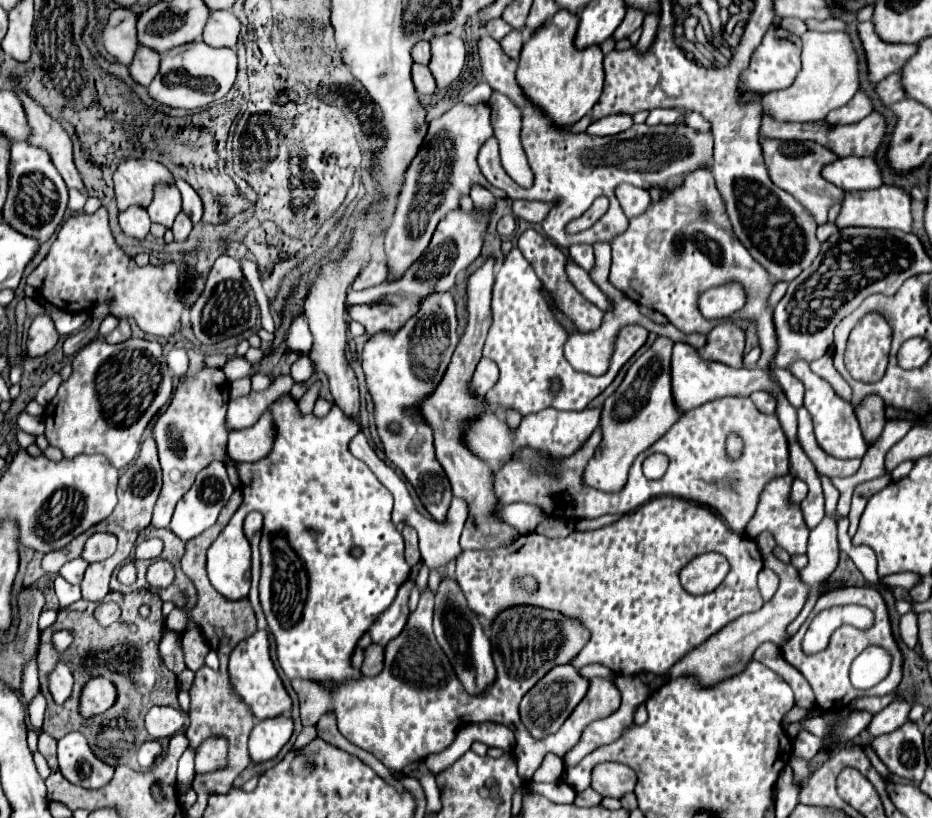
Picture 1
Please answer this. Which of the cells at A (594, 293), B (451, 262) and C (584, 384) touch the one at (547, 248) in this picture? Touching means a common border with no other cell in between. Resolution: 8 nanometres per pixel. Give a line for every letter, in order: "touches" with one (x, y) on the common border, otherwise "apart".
A: touches (580, 291)
B: apart
C: touches (535, 274)

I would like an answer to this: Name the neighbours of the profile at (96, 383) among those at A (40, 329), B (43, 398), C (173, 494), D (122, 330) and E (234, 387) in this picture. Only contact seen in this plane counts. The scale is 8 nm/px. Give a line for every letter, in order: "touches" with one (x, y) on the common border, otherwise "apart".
A: apart
B: touches (55, 394)
C: touches (163, 407)
D: touches (117, 343)
E: apart

